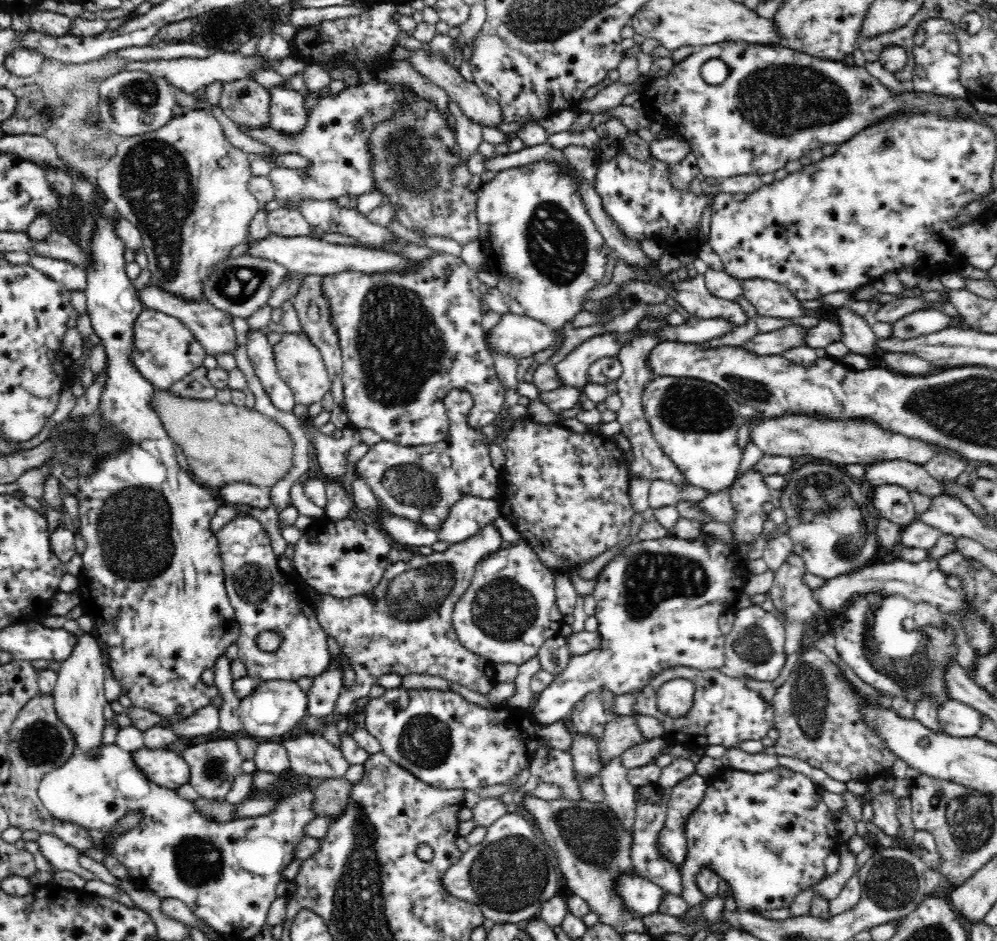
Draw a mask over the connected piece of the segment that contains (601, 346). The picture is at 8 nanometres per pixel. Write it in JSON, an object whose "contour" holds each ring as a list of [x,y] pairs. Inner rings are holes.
{"contour":[[[615,332],[594,336],[574,348],[566,358],[555,365],[563,384],[582,388],[587,383],[587,370],[601,358],[618,357],[623,348]]]}

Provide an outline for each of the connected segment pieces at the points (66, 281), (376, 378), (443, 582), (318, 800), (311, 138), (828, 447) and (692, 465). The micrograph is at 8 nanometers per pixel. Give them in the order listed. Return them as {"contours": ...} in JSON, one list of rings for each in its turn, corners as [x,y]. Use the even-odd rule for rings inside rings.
{"contours":[[[[32,255],[28,264],[51,280],[61,283],[70,292],[85,291],[86,289],[85,270],[74,262],[44,255]]],[[[448,253],[434,255],[431,259],[426,257],[419,261],[420,266],[412,269],[408,274],[360,274],[358,272],[340,272],[334,276],[324,277],[322,291],[324,297],[330,302],[332,307],[332,322],[334,329],[340,337],[340,347],[343,356],[342,367],[342,394],[344,395],[344,409],[348,416],[348,426],[355,430],[369,428],[380,435],[382,441],[390,441],[402,446],[420,446],[424,444],[434,444],[444,440],[448,432],[448,418],[443,399],[454,388],[467,390],[473,399],[473,408],[468,416],[468,424],[472,428],[481,430],[502,414],[502,406],[505,405],[504,385],[496,376],[494,370],[492,352],[487,349],[485,342],[486,334],[483,332],[480,321],[482,320],[482,300],[480,300],[479,279],[475,272],[470,269],[461,257],[454,257]]],[[[490,522],[474,536],[451,546],[443,552],[435,552],[430,556],[413,556],[410,562],[398,561],[389,563],[383,579],[375,588],[372,596],[356,595],[348,598],[336,598],[332,595],[320,594],[314,609],[322,628],[333,636],[349,658],[349,663],[356,673],[352,686],[343,686],[337,700],[336,710],[340,714],[348,712],[351,702],[364,698],[370,692],[372,685],[384,674],[432,674],[443,676],[451,683],[458,683],[474,692],[488,694],[498,683],[495,663],[485,657],[469,651],[459,641],[452,627],[452,612],[456,601],[466,592],[472,580],[476,565],[488,555],[499,552],[505,547],[505,541],[499,528]]],[[[344,778],[324,780],[314,793],[314,813],[316,817],[333,819],[347,811],[353,785]]],[[[374,76],[363,80],[362,84],[353,87],[348,87],[341,90],[336,96],[322,97],[313,106],[312,114],[307,118],[304,128],[298,134],[284,134],[280,130],[276,130],[270,122],[262,124],[260,128],[252,128],[245,124],[237,124],[236,126],[246,135],[254,138],[262,144],[266,144],[280,154],[294,153],[304,156],[310,161],[310,166],[306,168],[282,168],[281,166],[272,166],[271,177],[272,184],[275,187],[274,199],[282,208],[298,209],[302,201],[307,200],[336,200],[340,196],[347,194],[348,196],[360,196],[372,191],[372,184],[374,184],[374,177],[372,177],[372,169],[370,169],[370,162],[372,162],[372,155],[366,149],[366,140],[368,134],[372,132],[372,126],[392,118],[392,114],[401,106],[406,106],[406,91],[402,91],[402,85],[391,85],[384,83],[384,81],[376,79]]],[[[780,416],[765,420],[749,433],[761,452],[772,456],[814,456],[838,465],[872,464],[876,460],[903,460],[924,466],[936,456],[934,445],[898,433],[884,431],[869,422],[831,422],[807,416]]],[[[654,377],[640,398],[654,441],[682,473],[686,484],[702,488],[706,494],[732,486],[743,457],[738,431],[746,419],[740,415],[740,405],[724,389],[690,377]]]]}

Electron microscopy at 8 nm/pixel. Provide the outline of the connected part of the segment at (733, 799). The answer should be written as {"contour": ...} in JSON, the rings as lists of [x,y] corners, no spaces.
{"contour":[[[780,765],[762,773],[726,770],[722,776],[707,782],[704,799],[685,821],[684,839],[688,852],[680,864],[683,900],[690,906],[705,900],[698,889],[696,874],[700,869],[708,868],[728,883],[738,910],[761,914],[762,911],[789,908],[800,893],[827,878],[829,867],[825,858],[838,852],[842,843],[834,822],[835,813],[822,799],[820,790],[804,774]]]}

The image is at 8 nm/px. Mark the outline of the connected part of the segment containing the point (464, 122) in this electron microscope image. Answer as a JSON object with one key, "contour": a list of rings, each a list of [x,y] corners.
{"contour":[[[448,95],[448,111],[454,116],[454,126],[456,141],[460,145],[463,158],[470,158],[483,140],[482,127],[476,122],[472,122],[451,96]]]}

